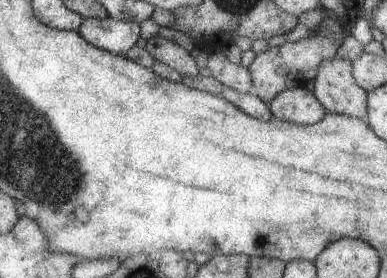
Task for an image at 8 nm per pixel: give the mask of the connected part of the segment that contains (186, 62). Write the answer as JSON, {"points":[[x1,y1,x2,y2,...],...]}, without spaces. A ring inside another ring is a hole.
{"points":[[153,35,145,41,145,50,155,61,162,62,185,76,197,76,198,67,195,60,181,46,173,41]]}

